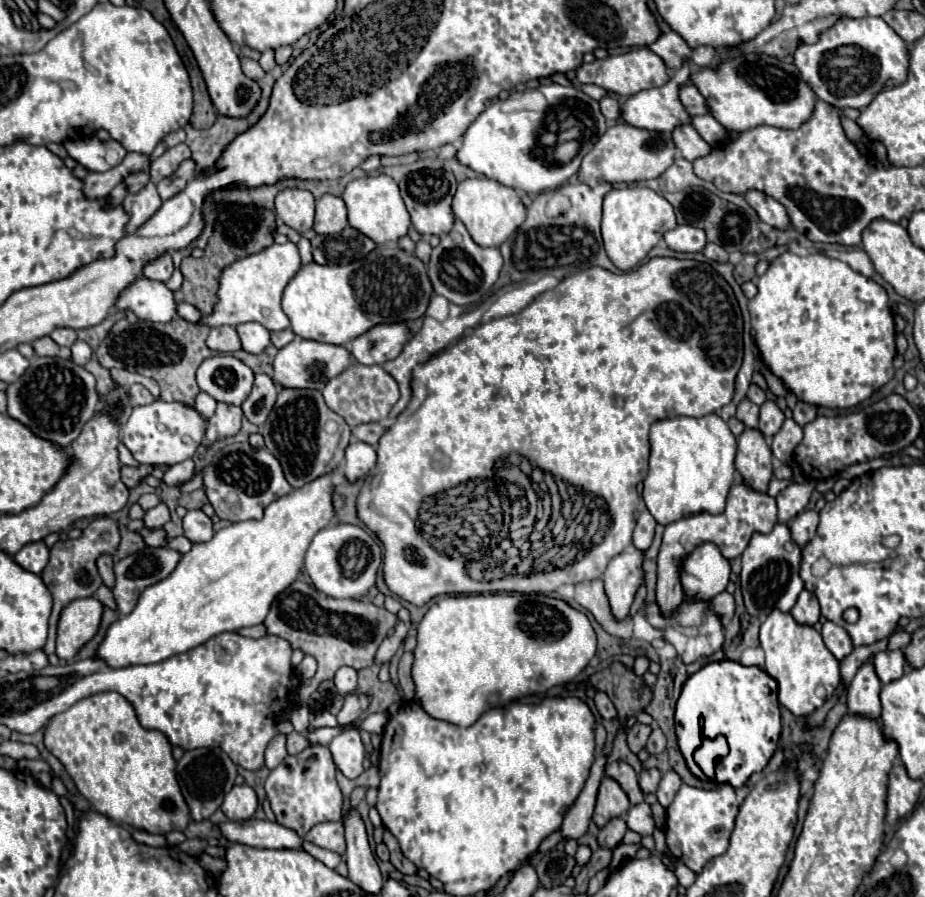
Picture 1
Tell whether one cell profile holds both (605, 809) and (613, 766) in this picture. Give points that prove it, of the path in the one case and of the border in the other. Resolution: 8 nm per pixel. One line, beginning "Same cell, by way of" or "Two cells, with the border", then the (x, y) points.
Two cells, with the border (605, 776), (611, 777), (620, 784), (620, 787), (624, 789), (633, 806)

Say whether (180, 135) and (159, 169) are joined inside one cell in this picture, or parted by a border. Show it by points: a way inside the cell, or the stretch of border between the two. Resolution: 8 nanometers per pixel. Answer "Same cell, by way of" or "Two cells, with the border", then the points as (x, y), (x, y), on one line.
Two cells, with the border (150, 163), (154, 162), (158, 157), (161, 157), (168, 149), (171, 149), (172, 147), (179, 145), (180, 143), (186, 142)

